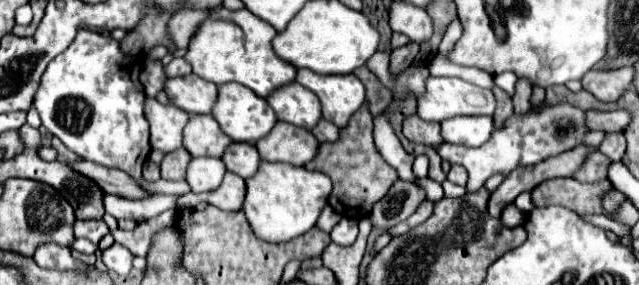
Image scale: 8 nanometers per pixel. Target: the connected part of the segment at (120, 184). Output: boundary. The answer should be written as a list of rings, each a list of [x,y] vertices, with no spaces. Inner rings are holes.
[[[79,160],[69,164],[75,172],[87,176],[89,180],[97,182],[97,186],[105,192],[105,194],[117,194],[117,196],[125,196],[125,198],[145,198],[149,196],[145,190],[141,190],[133,178],[129,178],[125,172],[115,170],[115,168],[105,168],[101,164],[89,162],[89,160]]]

